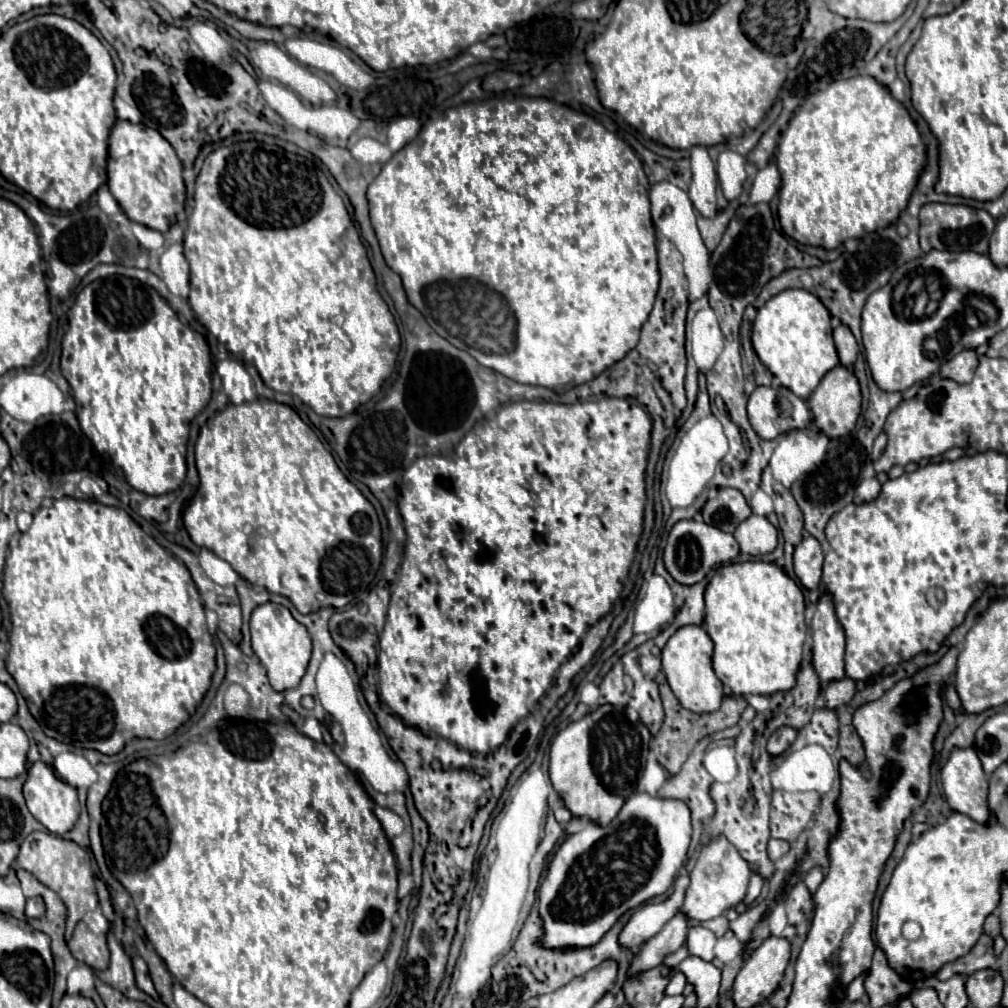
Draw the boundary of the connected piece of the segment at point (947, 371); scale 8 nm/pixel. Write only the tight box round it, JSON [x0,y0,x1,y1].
[940,350,978,384]

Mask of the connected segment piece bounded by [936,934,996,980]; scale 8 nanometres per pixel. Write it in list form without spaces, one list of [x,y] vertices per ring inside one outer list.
[[[982,934],[980,940],[976,942],[976,946],[966,954],[962,956],[960,960],[954,960],[950,964],[946,964],[938,974],[936,978],[938,980],[948,980],[952,974],[962,974],[962,976],[970,976],[972,972],[976,970],[982,970],[982,968],[994,968],[996,966],[996,958],[992,954],[992,938]]]

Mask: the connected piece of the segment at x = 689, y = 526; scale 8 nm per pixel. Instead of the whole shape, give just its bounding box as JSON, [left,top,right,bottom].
[664,520,740,584]

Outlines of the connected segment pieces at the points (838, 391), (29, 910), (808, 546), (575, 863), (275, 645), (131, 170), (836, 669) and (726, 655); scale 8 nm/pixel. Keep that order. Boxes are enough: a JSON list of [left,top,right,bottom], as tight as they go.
[[808,364,862,438],[24,898,44,918],[794,536,824,590],[540,792,692,948],[250,602,312,692],[104,120,186,234],[812,596,844,684],[704,562,808,695]]

